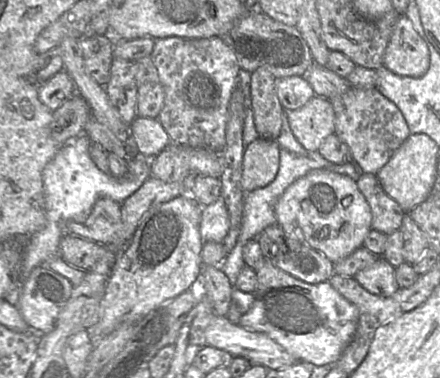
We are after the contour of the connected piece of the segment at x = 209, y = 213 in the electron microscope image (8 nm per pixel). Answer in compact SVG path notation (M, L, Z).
M220 196L214 203L208 206L199 206L202 208L199 223L202 243L208 241L222 243L230 227L229 215L224 199Z

